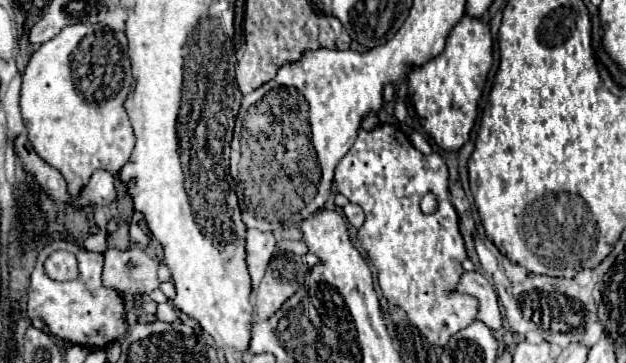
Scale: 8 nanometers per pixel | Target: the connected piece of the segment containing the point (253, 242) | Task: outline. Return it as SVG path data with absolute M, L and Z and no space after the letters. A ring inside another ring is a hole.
M247 230L247 268L251 276L251 286L257 288L265 268L275 252L275 238L271 232L259 232L259 230Z

